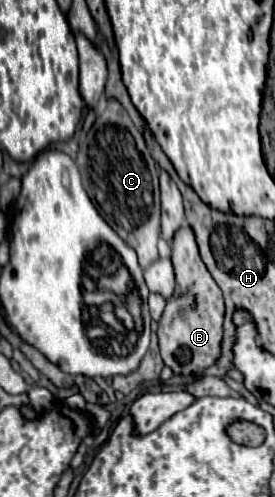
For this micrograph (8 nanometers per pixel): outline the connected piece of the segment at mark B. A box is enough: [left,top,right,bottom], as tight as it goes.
[159,227,225,375]

